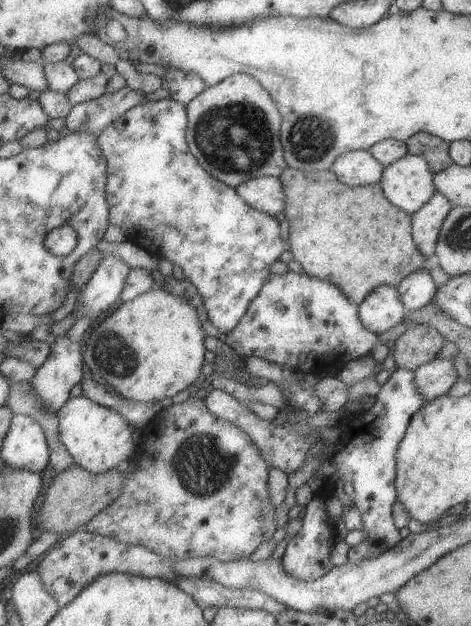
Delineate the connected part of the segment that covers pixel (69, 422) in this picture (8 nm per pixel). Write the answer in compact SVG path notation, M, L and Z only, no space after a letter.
M84 394L72 398L59 412L60 435L65 447L73 455L75 464L95 475L107 473L111 469L124 467L136 453L133 444L134 429L129 421L115 409L103 407Z

